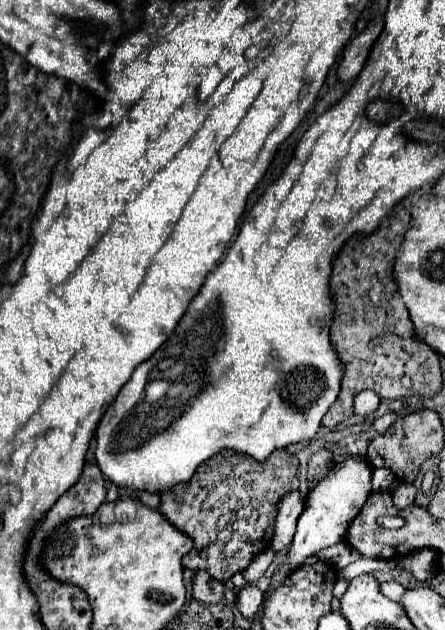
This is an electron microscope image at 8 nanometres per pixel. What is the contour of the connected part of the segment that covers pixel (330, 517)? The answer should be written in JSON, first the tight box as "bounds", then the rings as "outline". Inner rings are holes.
{"bounds":[263,459,371,597],"outline":[[[347,459],[343,463],[337,463],[329,475],[319,481],[313,491],[309,491],[307,501],[305,501],[305,511],[299,517],[297,523],[297,533],[295,539],[283,559],[283,563],[275,569],[275,573],[271,575],[269,581],[269,591],[265,591],[263,595],[267,597],[267,593],[271,593],[273,589],[281,587],[283,581],[299,567],[303,565],[307,559],[311,559],[317,551],[331,547],[339,541],[345,539],[345,533],[353,521],[353,517],[357,517],[357,513],[361,511],[361,505],[365,503],[365,499],[371,493],[371,465],[367,461],[357,461],[357,459]]]}

